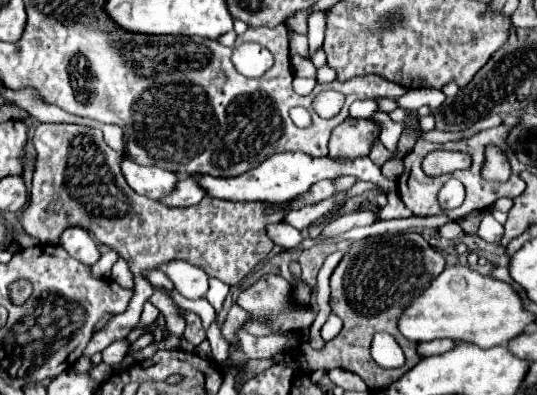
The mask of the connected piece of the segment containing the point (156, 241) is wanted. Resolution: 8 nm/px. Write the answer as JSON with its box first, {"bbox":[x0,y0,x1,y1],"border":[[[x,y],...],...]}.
{"bbox":[20,122,284,367],"border":[[[52,122],[40,124],[34,130],[32,142],[38,152],[38,164],[32,178],[32,202],[20,216],[24,232],[38,238],[40,244],[58,244],[60,234],[68,226],[82,226],[96,236],[100,244],[116,250],[134,274],[132,304],[124,314],[116,314],[104,332],[92,336],[84,350],[86,358],[102,352],[102,361],[110,367],[119,365],[124,359],[129,344],[122,338],[126,338],[130,326],[138,322],[142,304],[150,298],[150,284],[142,280],[142,270],[182,258],[202,268],[208,276],[236,286],[274,248],[274,242],[266,236],[266,224],[280,222],[284,212],[266,216],[264,208],[268,204],[224,202],[208,196],[190,208],[176,210],[160,206],[150,198],[138,196],[126,184],[120,172],[122,154],[114,152],[104,142],[98,128]]]}

